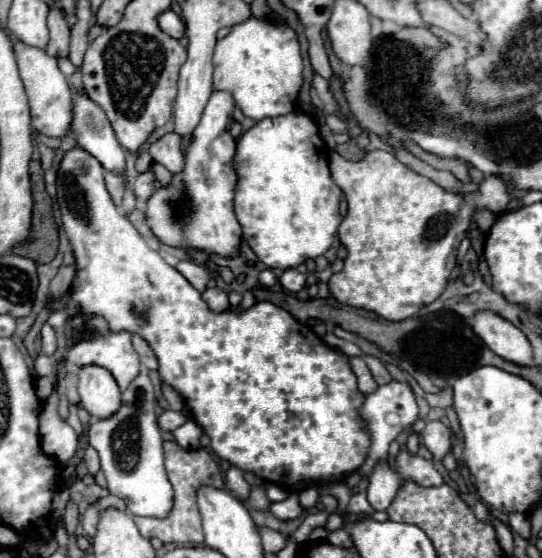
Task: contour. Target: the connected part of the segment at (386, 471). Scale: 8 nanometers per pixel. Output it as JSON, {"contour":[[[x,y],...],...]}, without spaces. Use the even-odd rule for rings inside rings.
{"contour":[[[389,460],[377,462],[377,466],[373,468],[373,474],[369,474],[369,488],[367,488],[369,504],[375,510],[387,510],[389,504],[393,502],[399,486],[401,486],[401,480],[395,474],[395,470],[391,468]]]}

